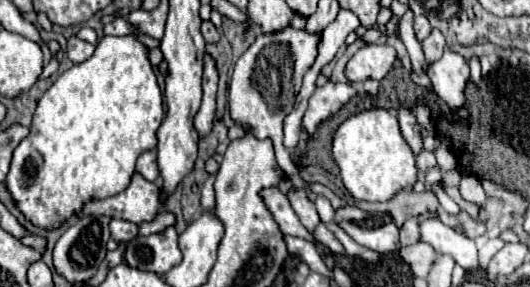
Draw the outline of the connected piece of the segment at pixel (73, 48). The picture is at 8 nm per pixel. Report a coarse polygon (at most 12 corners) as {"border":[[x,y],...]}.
{"border":[[77,36],[67,40],[69,60],[75,64],[91,58],[93,44]]}

